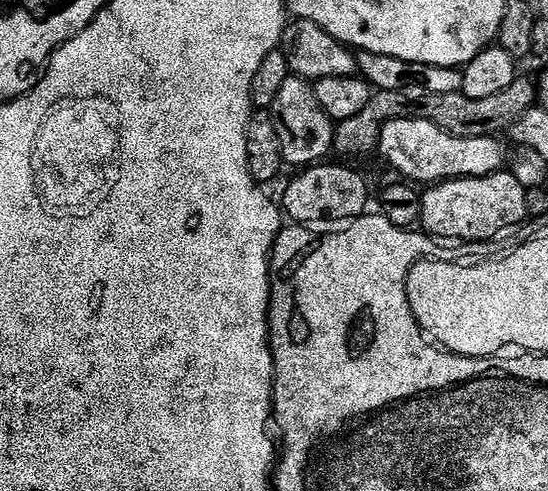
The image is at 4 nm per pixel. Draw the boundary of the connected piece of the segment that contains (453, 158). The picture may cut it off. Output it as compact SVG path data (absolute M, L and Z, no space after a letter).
M402 117L385 123L377 153L403 176L400 178L430 187L440 181L451 181L454 177L484 177L490 173L500 172L509 161L501 142L499 137L449 135L441 131L441 127L425 119Z

